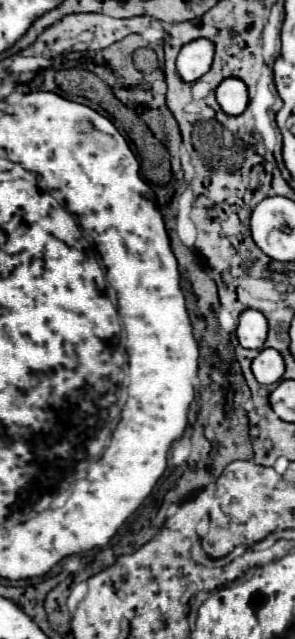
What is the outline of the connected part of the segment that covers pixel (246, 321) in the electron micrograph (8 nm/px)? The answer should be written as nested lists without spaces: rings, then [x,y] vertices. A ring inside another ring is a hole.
[[[246,309],[240,315],[236,337],[244,349],[262,349],[268,333],[268,321],[260,311]]]

